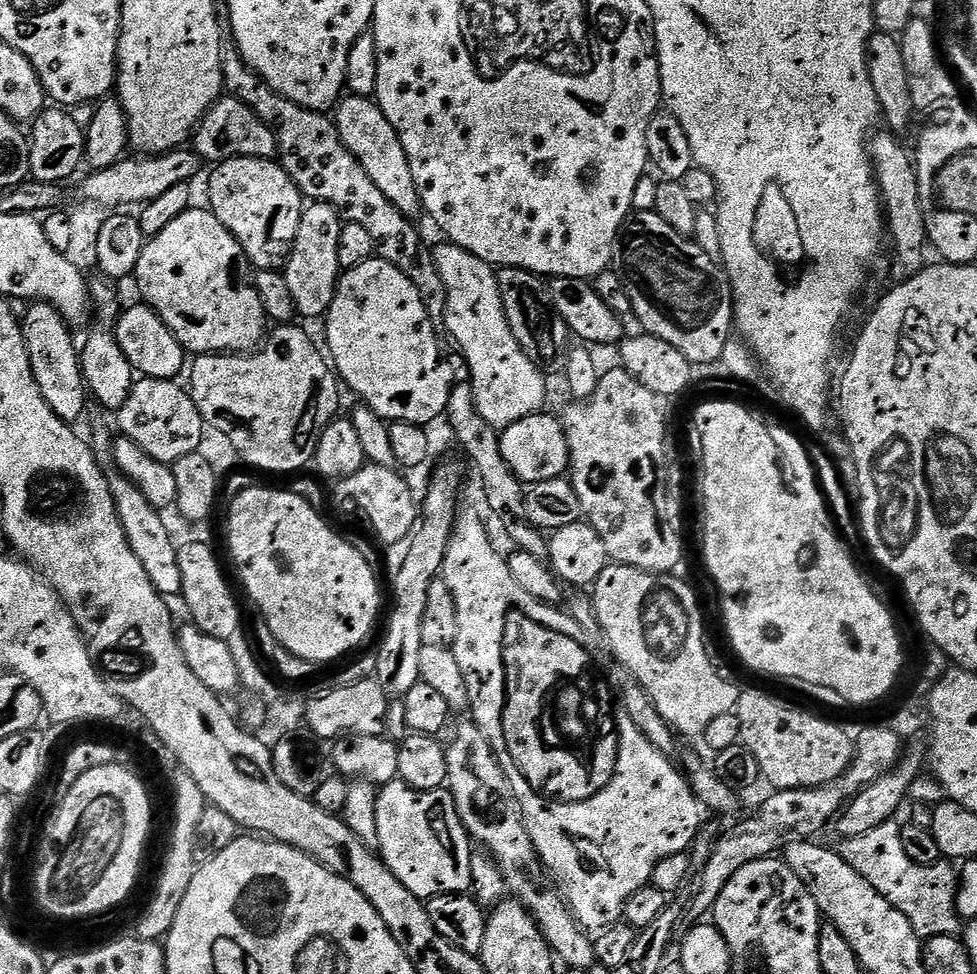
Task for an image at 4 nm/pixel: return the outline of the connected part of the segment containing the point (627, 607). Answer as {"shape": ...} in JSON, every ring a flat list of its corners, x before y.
{"shape":[[609,563,606,570,602,570,602,574,597,578,592,592,592,604,596,607,596,620,600,623,599,631,602,633,603,639,610,642,610,646,614,650,614,654,622,662,622,666,626,666,626,670,630,670,630,674,634,674,634,678,638,678,638,682,646,690,646,694,650,694,650,698,654,702,654,706,658,706,658,714,662,714,664,721,675,730,681,737,684,736,700,736,715,720,720,720,724,715,731,713,736,707,738,698,741,694,739,687,735,688,722,673,716,669,716,664,712,661,712,656,708,653,708,644,704,641,704,616,700,613,700,600,696,597,696,592,684,580,679,580,679,575,665,574,662,572,647,572,641,568,634,566,626,566,625,564]]}

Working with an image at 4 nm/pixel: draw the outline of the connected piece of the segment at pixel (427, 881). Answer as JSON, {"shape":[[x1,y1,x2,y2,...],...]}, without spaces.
{"shape":[[397,778,383,785,377,791,376,797,378,798,378,855,386,862,386,866,394,874,394,878,398,878,398,882,402,882,402,886,406,886,406,890,410,890,410,894,414,894,419,900,425,902,431,900,433,896,467,893,472,887,470,862,472,861,474,844,468,835,468,831,464,829,464,823,458,814,451,791,447,787,442,787,438,790,414,790,408,784,404,783,403,780]]}

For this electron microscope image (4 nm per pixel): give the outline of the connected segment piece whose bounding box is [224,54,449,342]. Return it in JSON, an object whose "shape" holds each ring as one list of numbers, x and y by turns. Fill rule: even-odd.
{"shape":[[236,54,229,55,224,61,224,90,227,95,250,106,250,110,254,110,254,114,258,114,258,118,270,126,276,139,278,162,294,186,300,188,300,195,318,204,329,204,339,214,341,221,362,226,370,233,370,238,374,238,376,256,402,270,402,274,414,282,434,326,436,339,447,341,446,286,442,282,442,274,438,274,433,249,428,249,427,242,412,225,415,223,404,216,402,210,398,210,398,206,394,206,394,202,390,202,390,198,378,190,378,186,374,186,374,181,366,170,362,170,358,158,346,150,336,129,335,119,331,115,298,106,290,102,290,98,282,98]]}

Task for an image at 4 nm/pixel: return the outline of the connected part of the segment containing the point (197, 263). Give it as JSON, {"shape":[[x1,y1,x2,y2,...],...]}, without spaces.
{"shape":[[207,207,192,208,189,212,180,212,156,237,149,239,145,243,142,254,138,258,138,266,134,273,134,281,140,287,143,303,147,304,162,318,162,322,166,322,166,326,174,334,174,338,178,338,178,342,183,346,185,353,188,354,247,354,257,347,263,341,266,335,266,317,264,315,264,307,262,306,262,298,258,294,258,290,252,284,252,276,249,273,240,272,239,264,244,260,244,251,242,246,234,238,234,234,230,234,230,230,226,230,226,226,222,226,222,222,218,222,218,218]]}

